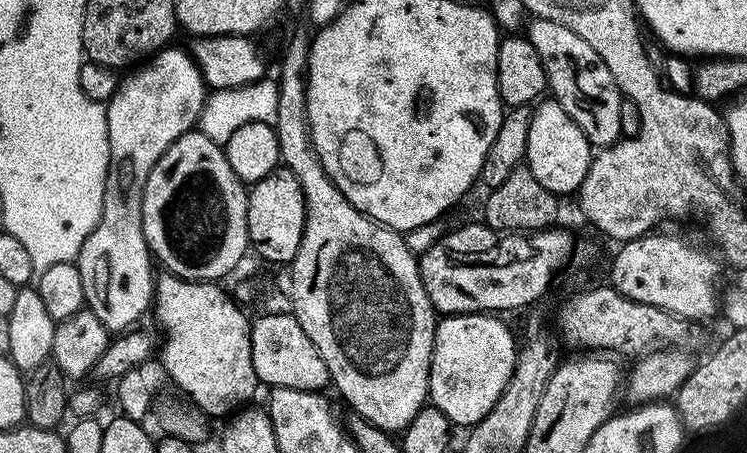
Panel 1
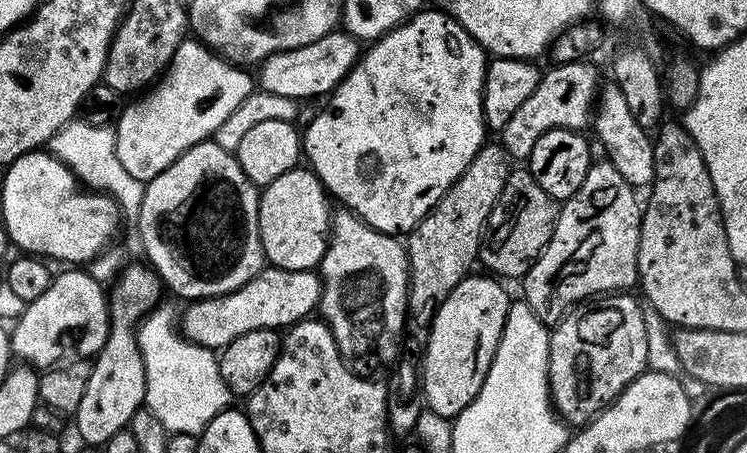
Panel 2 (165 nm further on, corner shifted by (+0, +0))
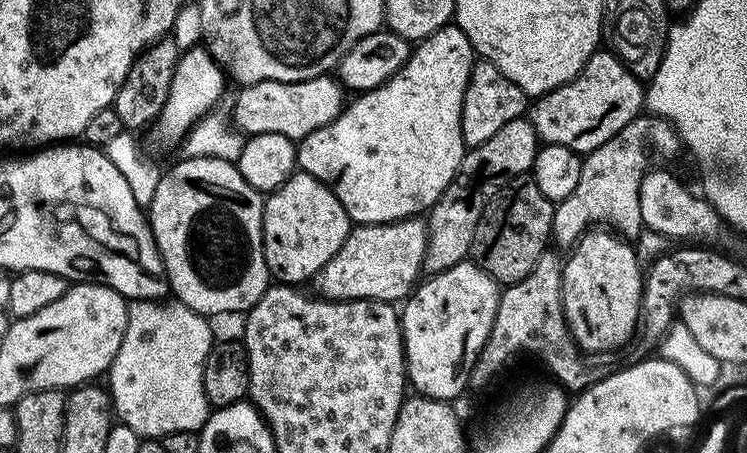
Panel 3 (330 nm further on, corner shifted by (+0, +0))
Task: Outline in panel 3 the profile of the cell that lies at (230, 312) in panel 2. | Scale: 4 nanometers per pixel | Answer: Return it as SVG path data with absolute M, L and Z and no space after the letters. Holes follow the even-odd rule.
M423 219L395 220L389 224L356 224L346 242L318 270L310 284L326 300L386 300L400 302L412 295L424 272L428 226Z

